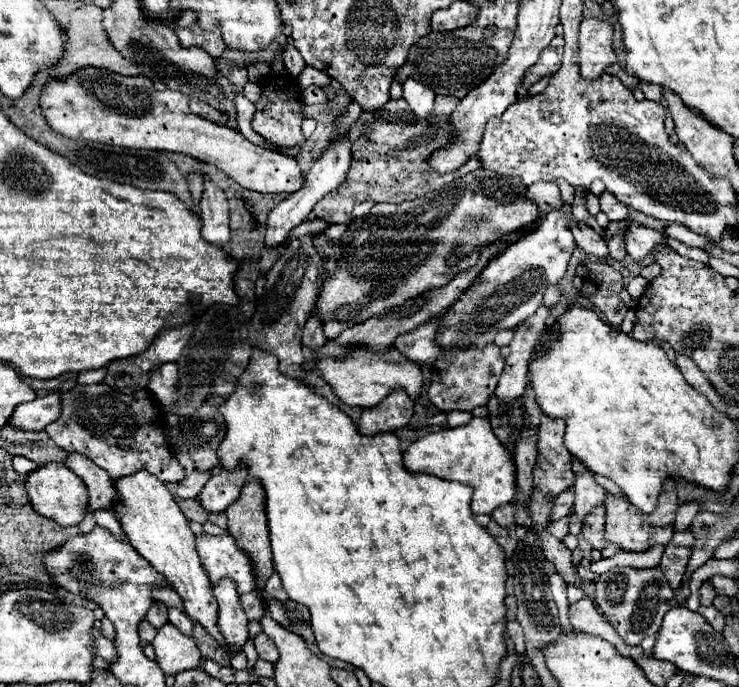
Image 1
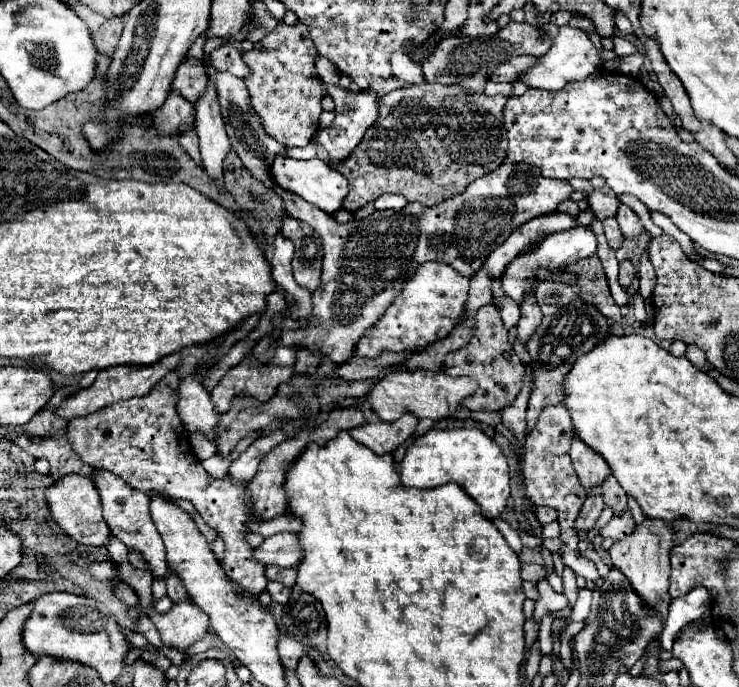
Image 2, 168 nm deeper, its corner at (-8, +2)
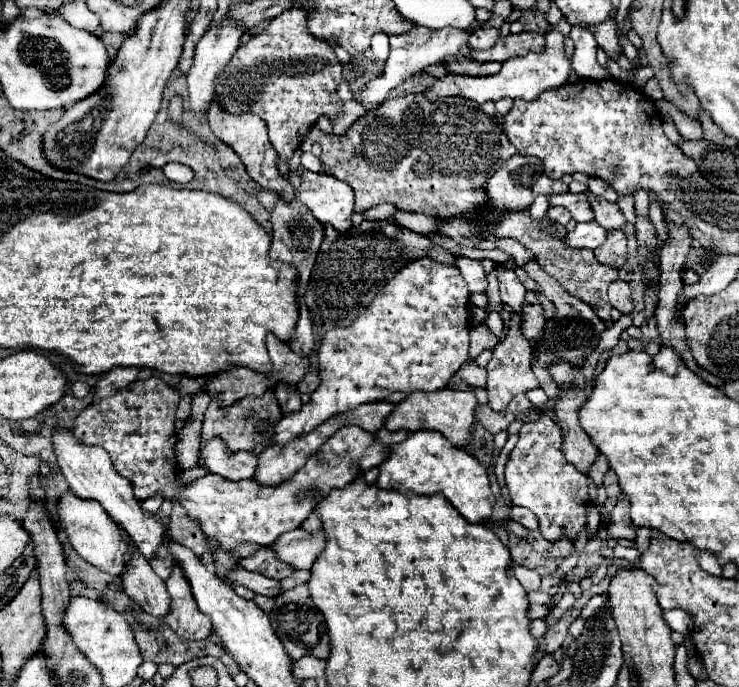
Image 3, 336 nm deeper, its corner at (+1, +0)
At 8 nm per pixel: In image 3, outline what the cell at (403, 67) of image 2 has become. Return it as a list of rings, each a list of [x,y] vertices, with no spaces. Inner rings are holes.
[[[376,34],[372,36],[372,56],[378,60],[388,58],[388,36],[384,34]]]

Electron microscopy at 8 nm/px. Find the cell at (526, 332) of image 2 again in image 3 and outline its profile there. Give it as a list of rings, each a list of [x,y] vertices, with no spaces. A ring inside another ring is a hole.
[[[502,270],[498,274],[498,280],[500,280],[502,302],[508,304],[516,314],[520,314],[524,298],[526,298],[526,288],[522,286],[522,282],[516,278],[516,274],[512,270]]]

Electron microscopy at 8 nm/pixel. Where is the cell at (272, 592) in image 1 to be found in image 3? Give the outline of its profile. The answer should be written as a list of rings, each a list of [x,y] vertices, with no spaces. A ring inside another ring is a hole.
[[[260,548],[254,556],[240,558],[238,564],[250,572],[258,572],[258,574],[262,574],[266,578],[274,578],[274,580],[288,578],[294,572],[294,568],[290,564],[282,564],[274,556],[274,552],[270,552],[270,548]]]

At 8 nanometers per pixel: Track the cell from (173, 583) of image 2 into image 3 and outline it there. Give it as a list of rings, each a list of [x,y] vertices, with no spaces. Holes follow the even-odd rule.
[[[58,430],[54,434],[54,450],[56,450],[56,456],[58,456],[58,466],[60,466],[62,474],[66,476],[70,490],[80,498],[90,498],[90,500],[100,502],[102,508],[106,510],[106,514],[140,548],[140,552],[150,562],[154,572],[162,580],[168,580],[170,572],[174,568],[174,558],[170,558],[170,554],[166,552],[166,548],[162,544],[162,536],[166,534],[166,528],[162,526],[162,522],[158,522],[156,516],[150,516],[140,508],[140,502],[136,500],[136,496],[132,492],[132,484],[114,470],[114,466],[110,462],[110,456],[104,452],[104,448],[100,448],[100,446],[84,446],[72,436],[72,432]]]

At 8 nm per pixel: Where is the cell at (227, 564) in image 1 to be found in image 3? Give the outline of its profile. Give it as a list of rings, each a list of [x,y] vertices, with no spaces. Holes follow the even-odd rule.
[[[302,528],[282,534],[272,546],[272,552],[294,568],[310,568],[324,548],[324,534],[308,534]]]

